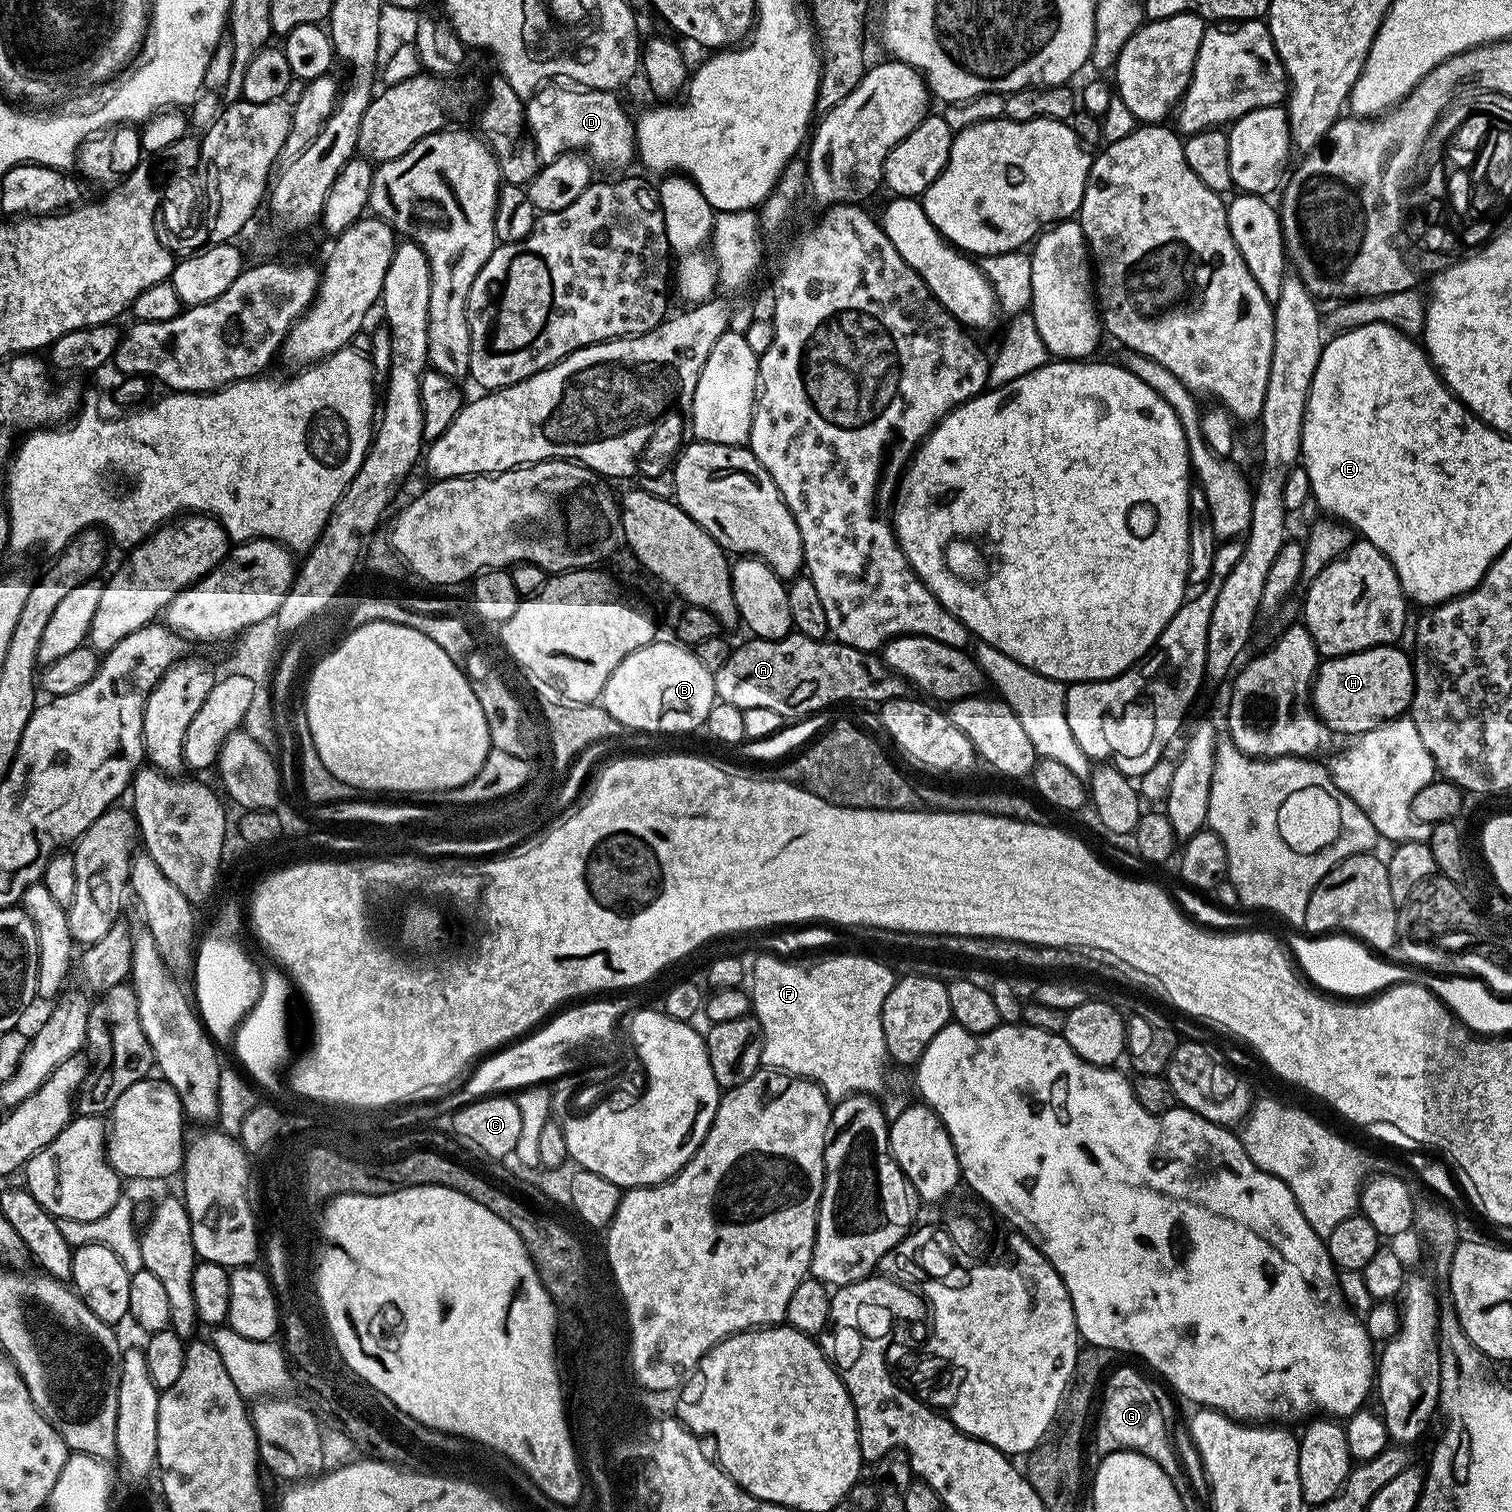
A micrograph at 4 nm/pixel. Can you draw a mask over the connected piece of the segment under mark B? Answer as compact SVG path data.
M657 638L634 650L634 654L626 654L626 658L618 662L618 667L606 680L600 699L600 704L612 718L621 723L624 730L633 728L636 732L692 732L695 728L703 729L707 725L710 710L716 703L716 678L713 672L706 670L706 666L698 662L691 647L672 638Z

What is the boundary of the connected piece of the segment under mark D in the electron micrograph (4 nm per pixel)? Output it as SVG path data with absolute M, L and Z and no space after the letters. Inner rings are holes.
M556 86L541 87L526 100L526 128L536 148L536 155L541 161L553 160L569 150L586 150L589 161L596 166L601 164L604 168L624 168L631 160L637 159L636 126L633 117L628 117L628 112L624 109L623 102L616 97L619 95L615 91L587 86L552 87Z

